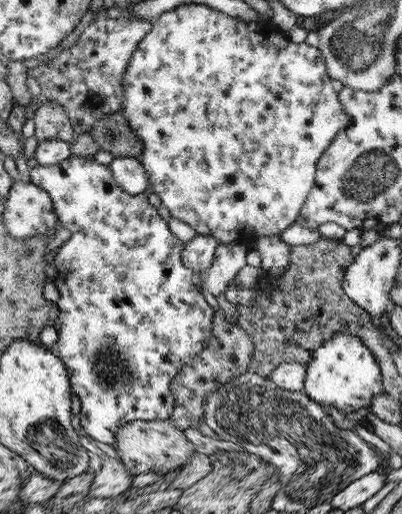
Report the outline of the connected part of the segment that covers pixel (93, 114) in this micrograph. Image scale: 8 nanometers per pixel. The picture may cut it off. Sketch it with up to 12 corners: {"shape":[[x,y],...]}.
{"shape":[[98,17],[28,70],[76,136],[124,107],[124,71],[151,28]]}

